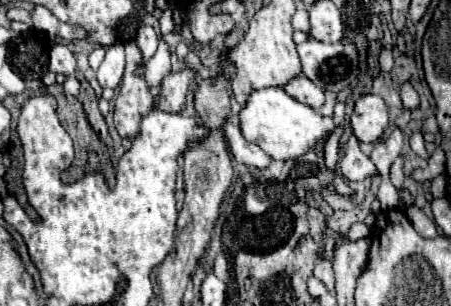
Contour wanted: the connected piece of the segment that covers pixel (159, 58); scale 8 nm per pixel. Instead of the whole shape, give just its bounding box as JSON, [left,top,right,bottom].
[145,38,171,94]

